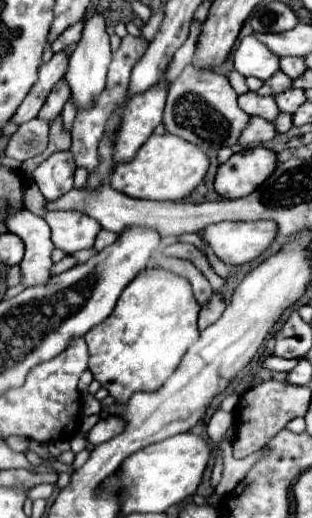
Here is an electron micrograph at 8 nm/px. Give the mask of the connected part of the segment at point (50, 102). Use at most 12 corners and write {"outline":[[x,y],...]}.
{"outline":[[66,81],[50,91],[38,117],[52,121],[70,99]]}

